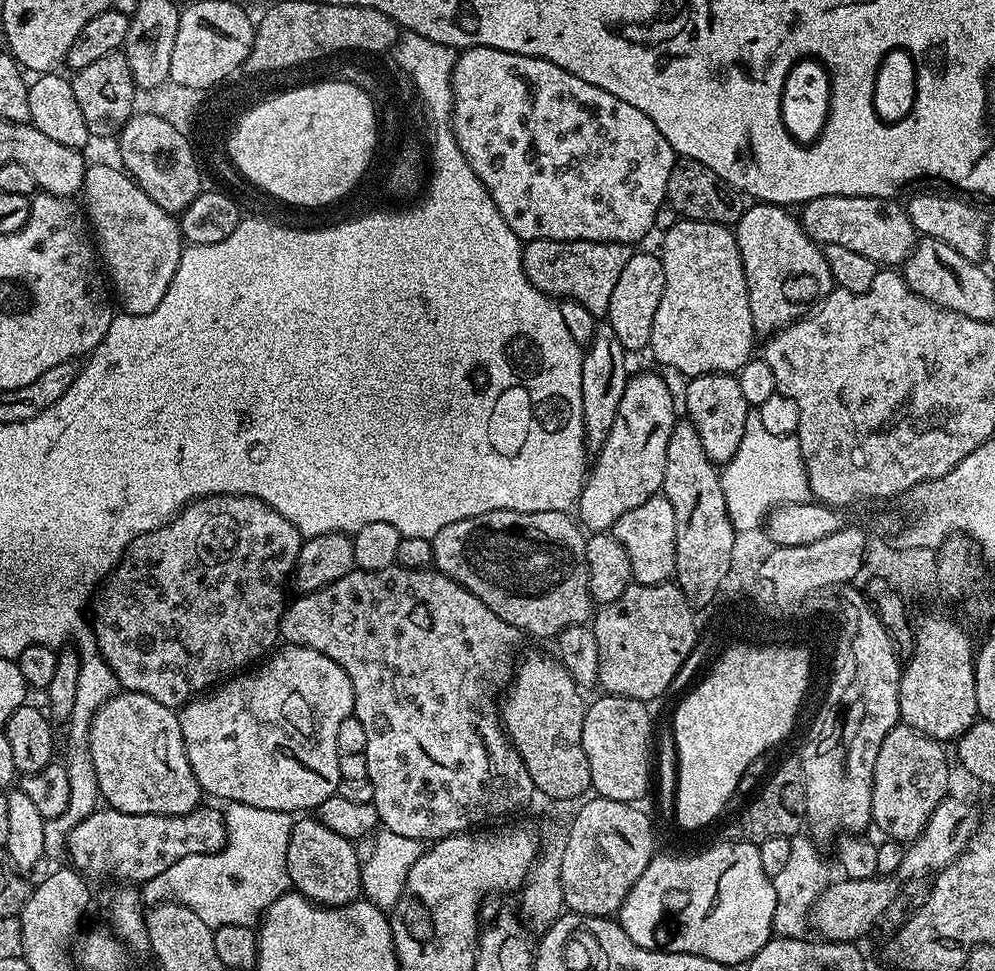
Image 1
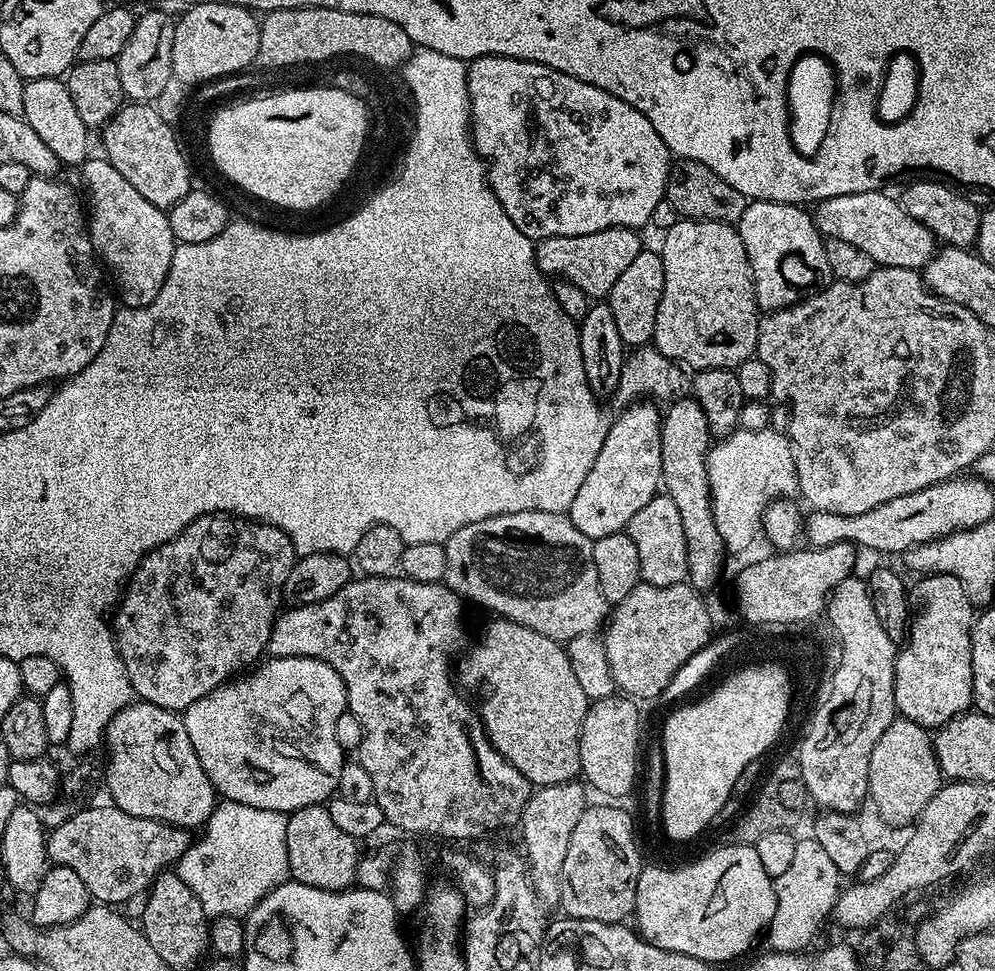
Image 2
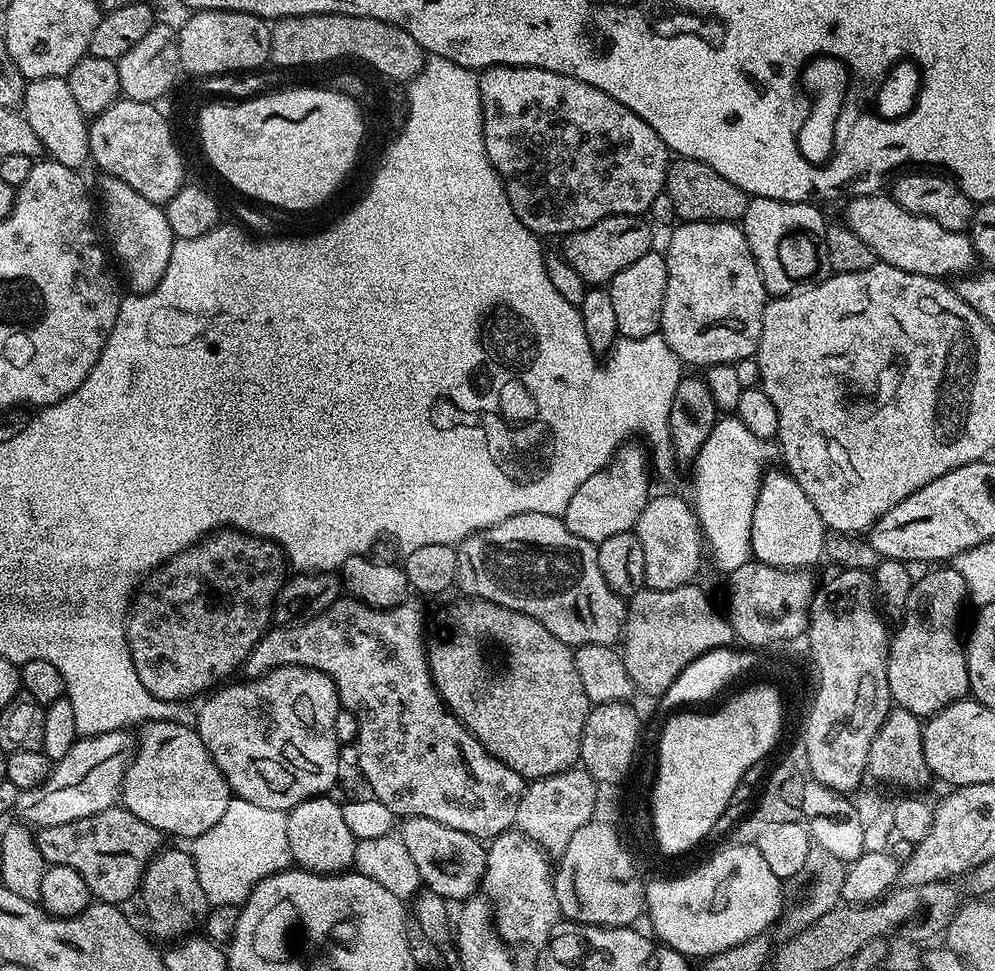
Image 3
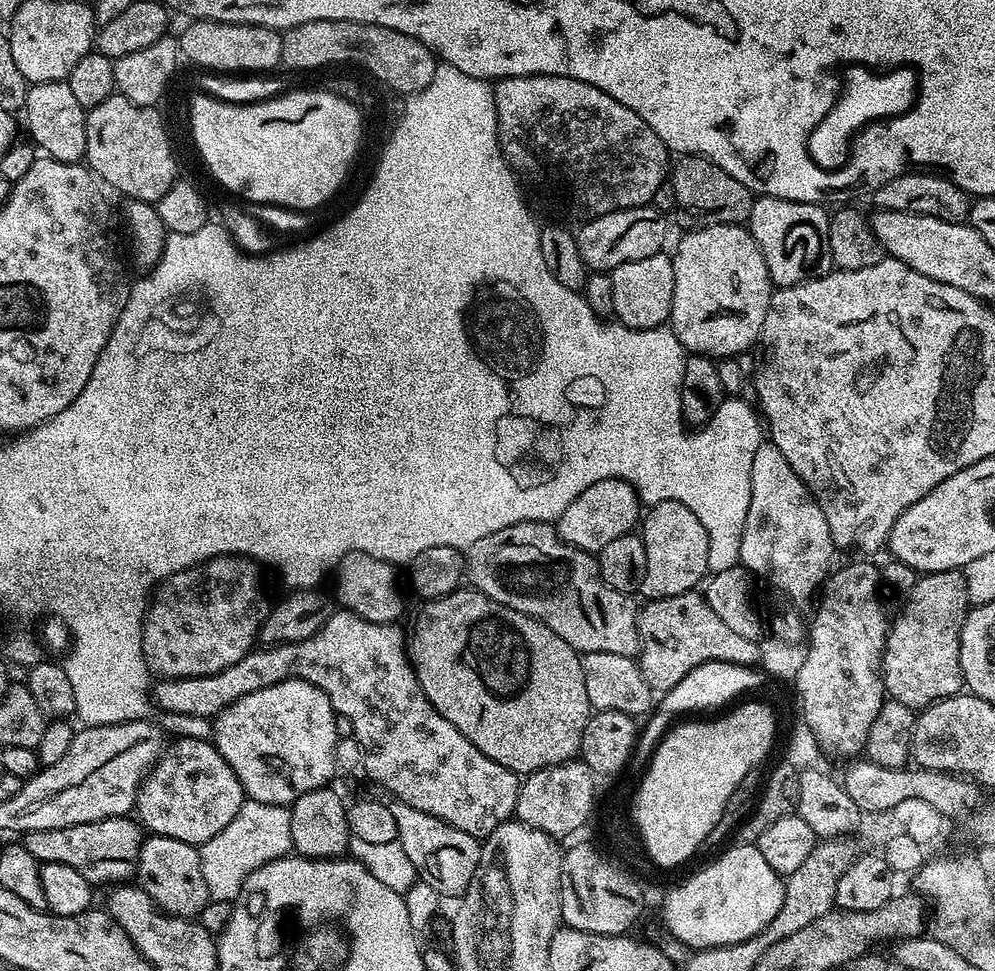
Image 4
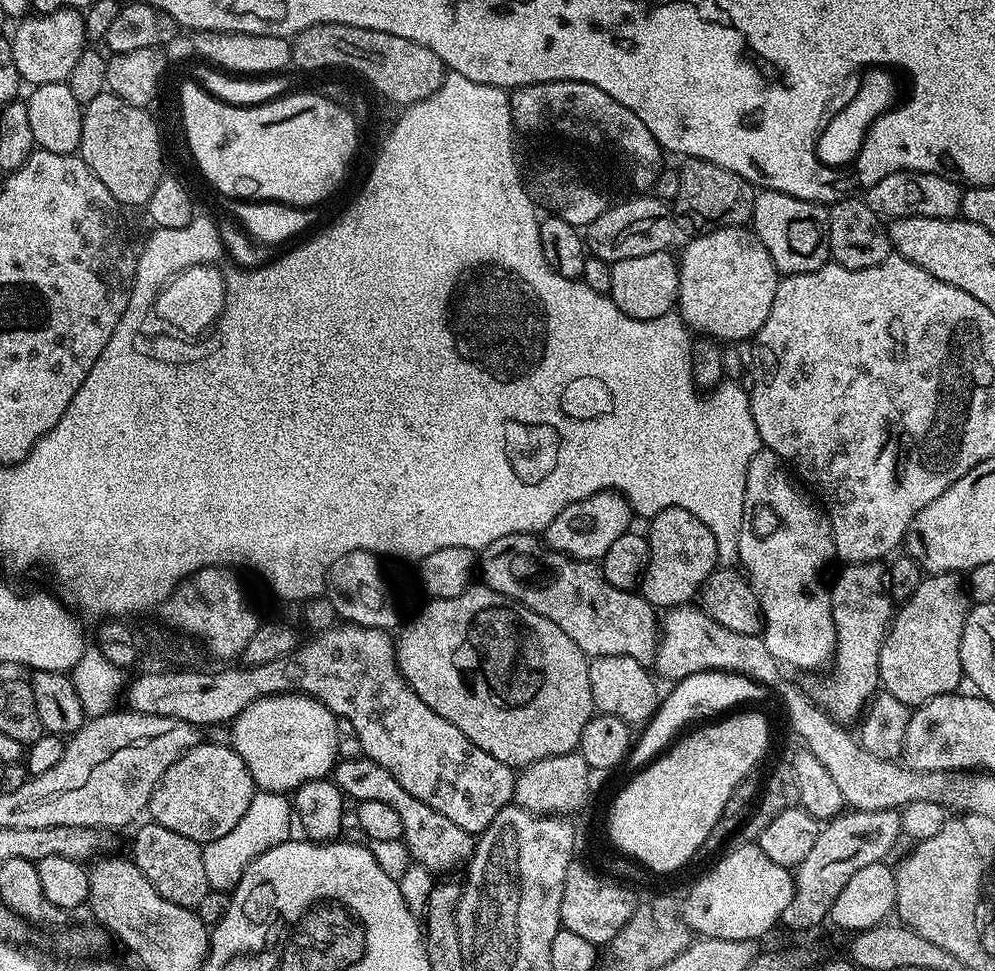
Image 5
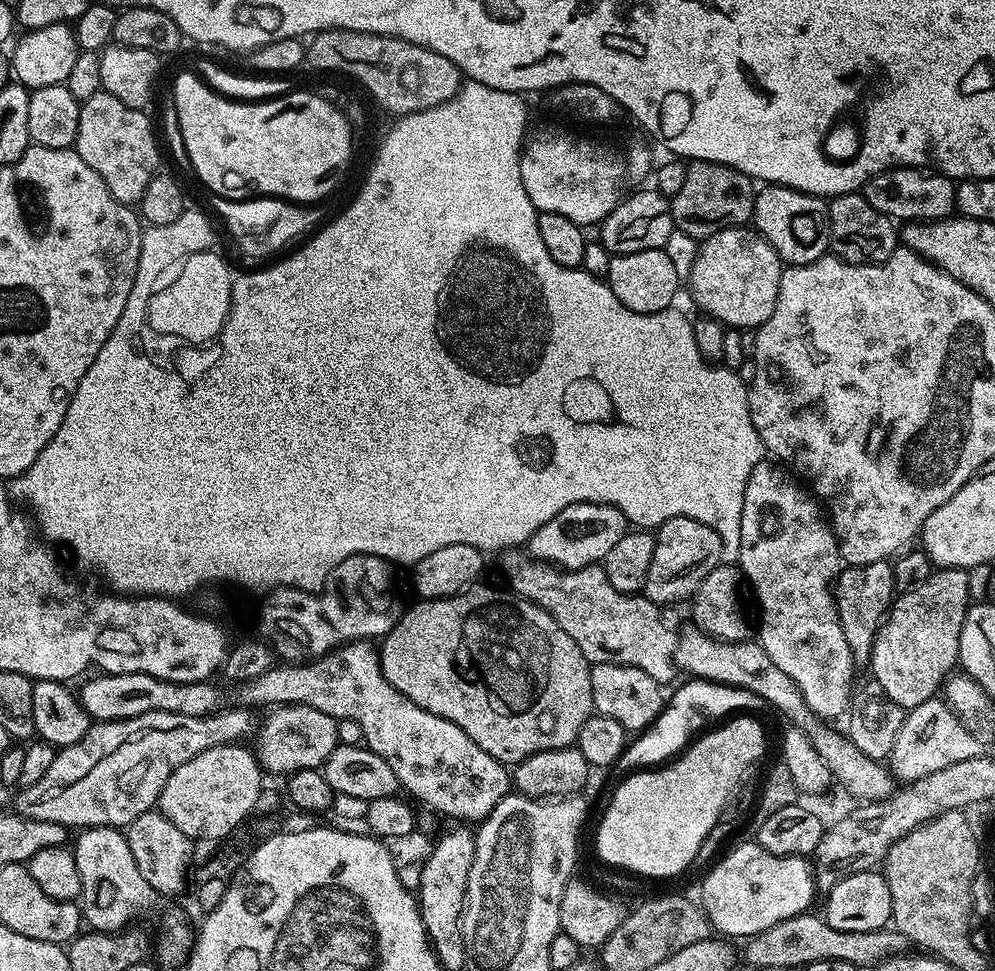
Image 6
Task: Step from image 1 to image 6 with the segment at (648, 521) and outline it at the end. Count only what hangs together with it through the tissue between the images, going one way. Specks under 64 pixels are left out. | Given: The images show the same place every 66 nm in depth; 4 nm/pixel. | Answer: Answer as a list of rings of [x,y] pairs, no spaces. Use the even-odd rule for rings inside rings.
[[[682,514],[678,518],[670,518],[655,529],[654,535],[654,559],[650,562],[650,574],[646,574],[642,592],[657,606],[676,604],[679,600],[687,601],[695,596],[702,578],[706,578],[706,574],[710,574],[710,570],[717,568],[724,559],[720,535],[694,518],[686,518]]]

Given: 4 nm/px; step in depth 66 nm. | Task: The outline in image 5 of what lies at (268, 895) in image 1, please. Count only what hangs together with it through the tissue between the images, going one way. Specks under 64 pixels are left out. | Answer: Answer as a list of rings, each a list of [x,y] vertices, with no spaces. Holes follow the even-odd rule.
[[[257,791],[251,798],[246,814],[238,820],[233,830],[222,838],[203,845],[203,865],[209,889],[228,892],[235,888],[250,861],[261,856],[266,850],[284,844],[291,837],[291,824],[294,824],[294,814],[287,795]]]

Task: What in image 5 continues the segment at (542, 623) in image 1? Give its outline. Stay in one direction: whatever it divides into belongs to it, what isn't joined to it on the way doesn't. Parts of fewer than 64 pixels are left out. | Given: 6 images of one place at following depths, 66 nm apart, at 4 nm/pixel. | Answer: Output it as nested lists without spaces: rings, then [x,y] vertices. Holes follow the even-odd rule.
[[[531,532],[510,534],[506,538],[498,538],[498,542],[490,542],[490,546],[486,546],[479,553],[478,576],[487,588],[504,597],[505,601],[515,602],[519,607],[542,618],[550,618],[554,626],[562,626],[562,630],[570,634],[573,642],[589,658],[626,655],[645,666],[651,665],[656,659],[657,609],[653,608],[643,595],[636,592],[623,592],[610,586],[610,582],[604,580],[603,571],[595,563],[573,560],[570,556],[552,551],[539,535]]]

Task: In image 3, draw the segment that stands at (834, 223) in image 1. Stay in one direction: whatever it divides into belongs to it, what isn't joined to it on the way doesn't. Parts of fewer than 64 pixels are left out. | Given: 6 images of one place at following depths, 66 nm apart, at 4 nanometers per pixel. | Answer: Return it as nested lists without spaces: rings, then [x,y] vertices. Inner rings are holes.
[[[891,195],[853,196],[844,206],[843,223],[854,230],[854,234],[858,234],[870,250],[874,250],[881,264],[898,266],[898,270],[906,270],[910,274],[937,278],[956,278],[971,273],[977,267],[978,257],[971,235],[946,230],[930,218],[910,214],[910,210],[902,210]]]

